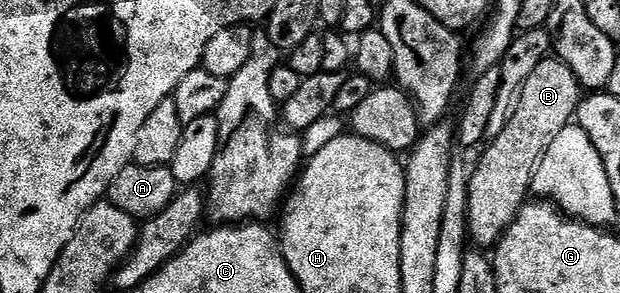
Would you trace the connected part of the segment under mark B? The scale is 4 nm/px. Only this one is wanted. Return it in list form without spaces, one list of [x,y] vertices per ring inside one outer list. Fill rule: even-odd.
[[[557,58],[543,60],[541,66],[529,74],[529,82],[525,82],[519,92],[519,101],[511,111],[505,130],[482,149],[483,157],[479,165],[474,165],[471,174],[467,231],[470,239],[480,244],[476,244],[480,249],[487,250],[498,244],[507,227],[517,218],[531,192],[535,167],[549,142],[572,123],[580,99],[581,89],[573,70]]]

